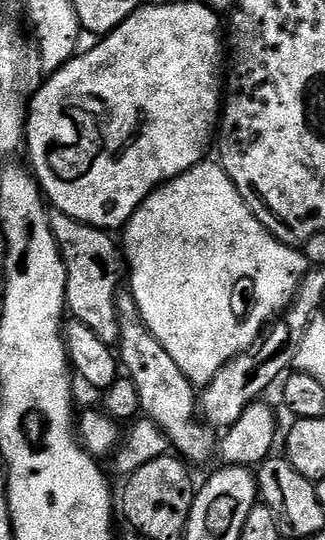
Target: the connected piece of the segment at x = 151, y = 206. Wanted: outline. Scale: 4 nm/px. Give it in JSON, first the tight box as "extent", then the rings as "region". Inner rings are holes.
{"extent":[123,162,307,389],"region":[[[199,162],[187,173],[183,173],[179,177],[161,184],[156,191],[152,191],[137,206],[136,213],[131,216],[129,222],[123,228],[123,234],[125,234],[123,259],[124,262],[125,259],[129,262],[127,289],[135,297],[135,305],[139,305],[139,313],[143,317],[147,330],[155,337],[155,341],[159,341],[159,345],[163,345],[163,349],[167,349],[171,361],[175,361],[175,365],[179,365],[179,369],[185,374],[187,381],[192,383],[194,388],[197,389],[203,389],[207,386],[215,377],[215,373],[219,373],[219,369],[223,369],[223,365],[227,365],[227,361],[231,361],[235,356],[242,355],[244,351],[250,350],[255,341],[262,338],[262,332],[266,330],[267,324],[276,320],[284,312],[285,308],[292,303],[293,294],[297,291],[297,287],[301,284],[301,279],[307,270],[304,254],[298,248],[289,247],[286,243],[280,243],[260,223],[255,217],[255,213],[251,213],[247,201],[243,201],[239,189],[235,189],[231,177],[227,177],[227,173],[221,168],[220,162],[209,162]]]}

